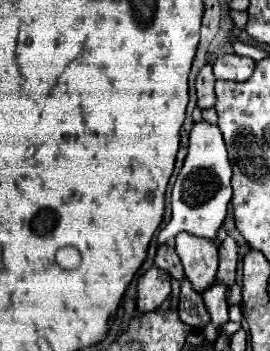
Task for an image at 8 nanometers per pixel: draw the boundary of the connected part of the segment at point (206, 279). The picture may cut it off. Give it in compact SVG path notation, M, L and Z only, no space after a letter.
M181 232L175 238L175 250L183 262L187 280L199 294L203 294L215 282L219 244Z

